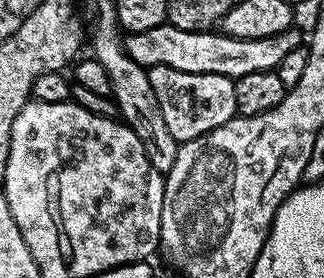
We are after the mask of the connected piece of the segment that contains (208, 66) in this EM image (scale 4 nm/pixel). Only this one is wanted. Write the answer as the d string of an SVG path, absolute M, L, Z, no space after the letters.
M169 21L156 25L152 29L143 31L131 31L125 36L126 52L136 65L144 68L154 66L171 66L172 69L183 70L184 73L194 74L220 74L221 77L239 79L248 73L260 73L261 71L272 71L278 68L280 61L284 61L287 53L292 53L292 49L303 46L304 35L297 29L281 31L272 37L256 37L255 39L237 39L231 35L224 35L217 30L189 31L188 29L176 29Z

